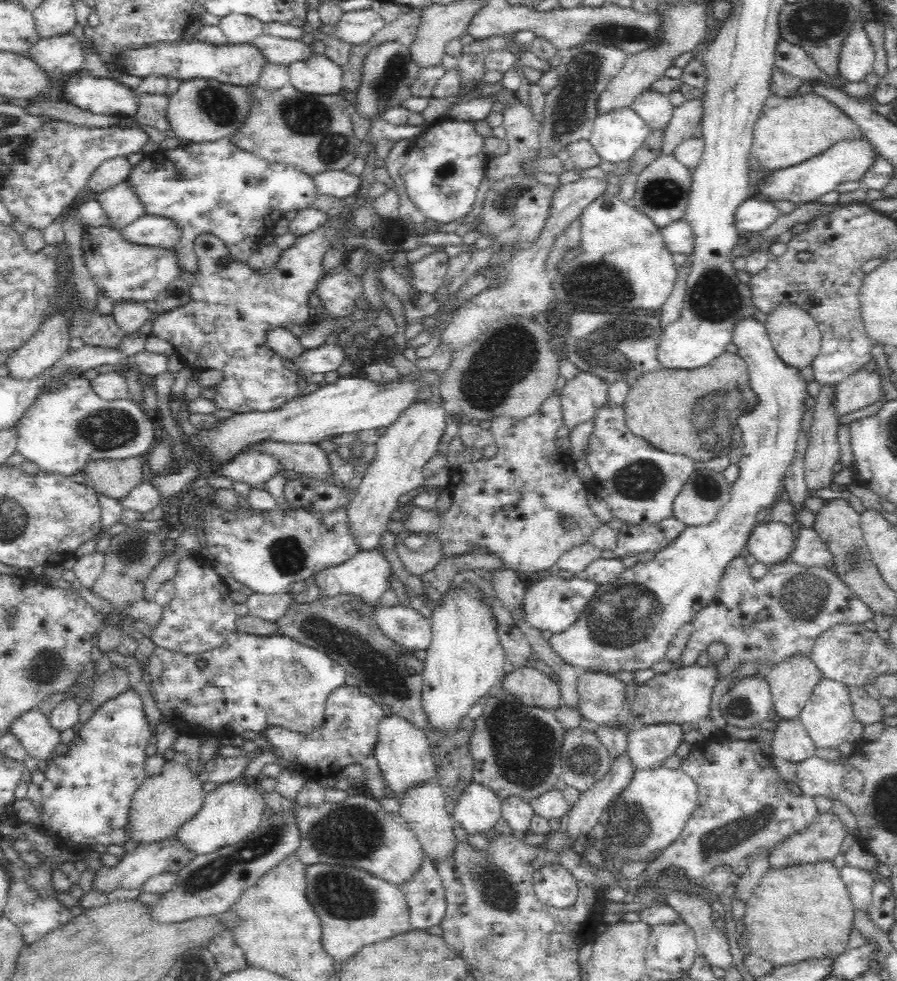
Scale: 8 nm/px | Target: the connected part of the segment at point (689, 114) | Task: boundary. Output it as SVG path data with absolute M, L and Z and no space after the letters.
M700 98L686 99L680 106L674 107L672 118L667 124L662 153L670 154L680 142L692 138L700 126L702 115L703 104Z

